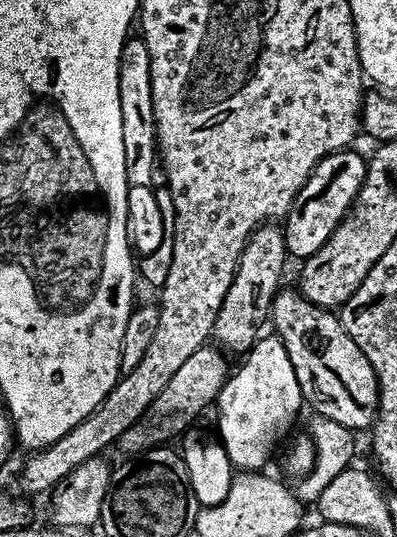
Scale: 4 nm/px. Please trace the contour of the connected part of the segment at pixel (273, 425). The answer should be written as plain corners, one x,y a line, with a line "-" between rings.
276,334
258,337
254,345
244,357
245,362
226,379
223,388
217,394
215,411
217,410
217,436
224,445
228,458
236,469
245,472
257,472
265,468
277,442
288,435
287,430
292,426
304,398
299,380
295,377
295,370
287,355
286,346

